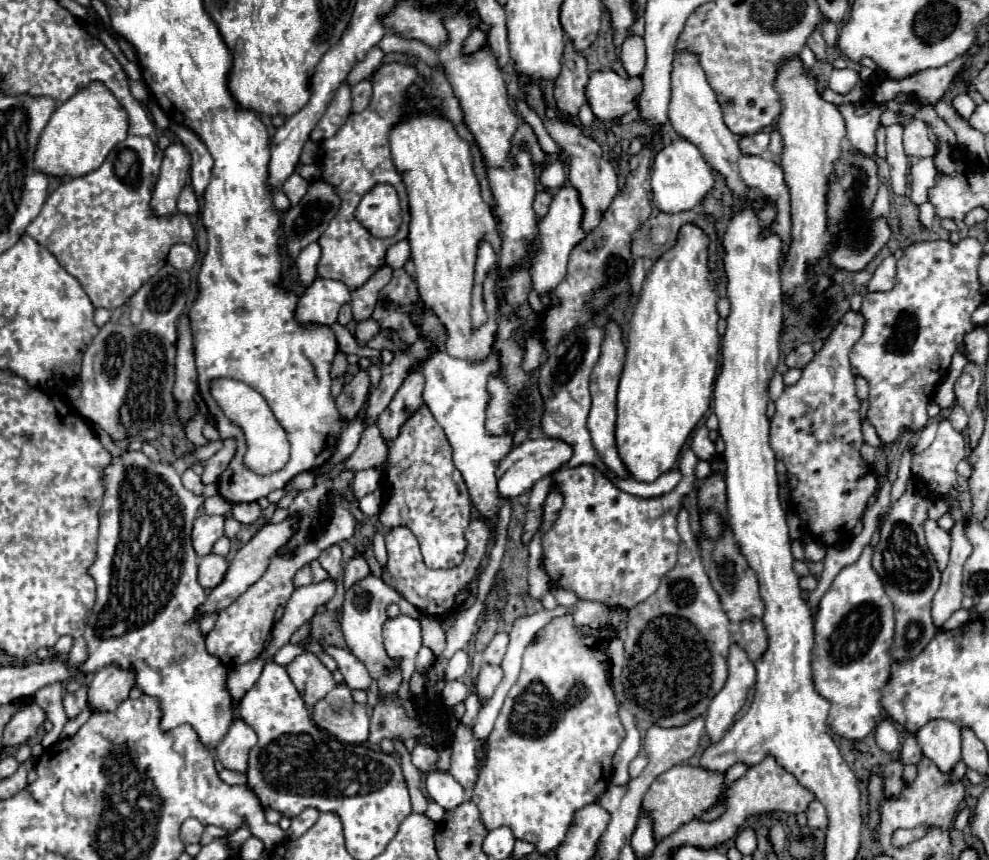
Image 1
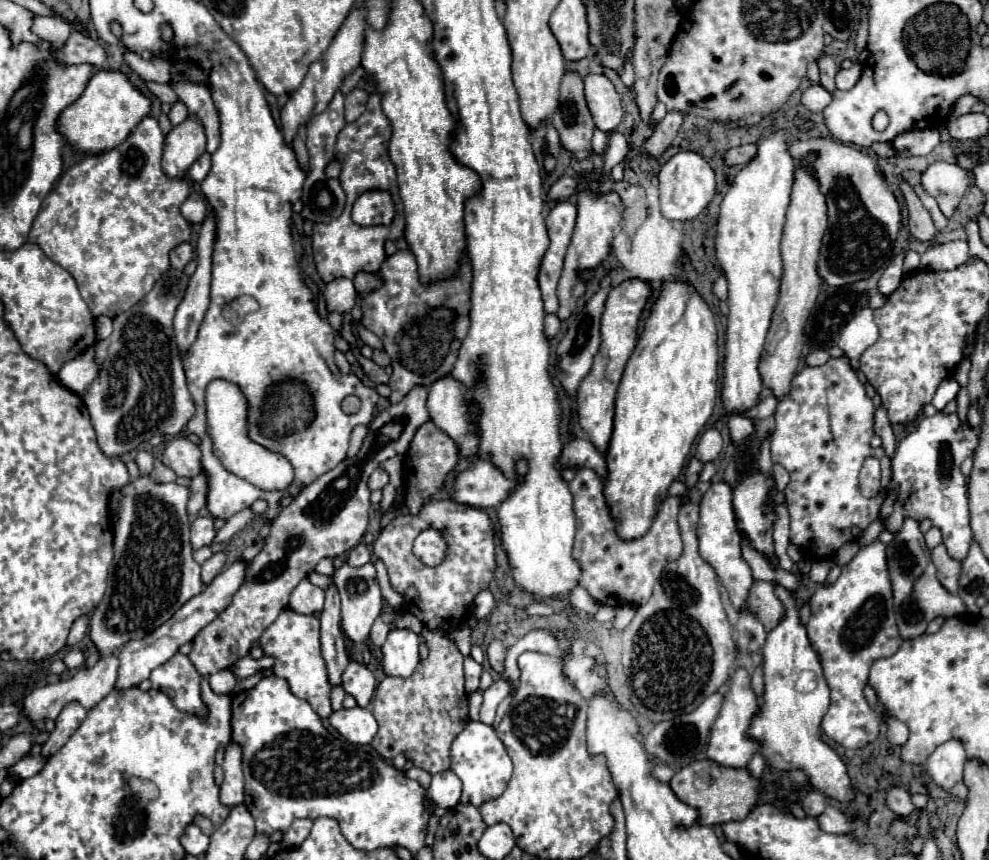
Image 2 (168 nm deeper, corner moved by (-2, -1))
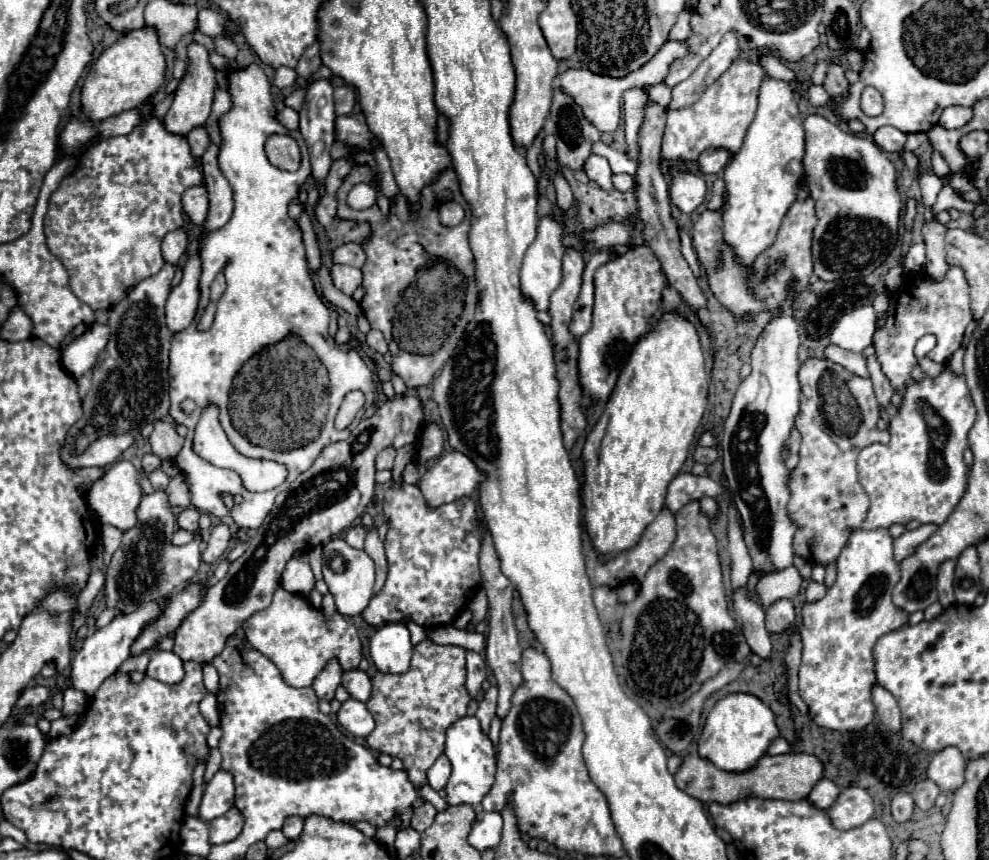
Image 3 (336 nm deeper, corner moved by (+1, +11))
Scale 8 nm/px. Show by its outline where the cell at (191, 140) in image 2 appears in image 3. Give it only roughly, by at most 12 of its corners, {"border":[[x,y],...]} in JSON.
{"border":[[189,44],[189,66],[163,126],[187,136],[209,118],[215,70]]}

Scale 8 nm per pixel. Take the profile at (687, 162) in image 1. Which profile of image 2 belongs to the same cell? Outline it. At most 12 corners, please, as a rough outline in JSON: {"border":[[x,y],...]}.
{"border":[[678,152],[658,174],[662,216],[692,220],[716,180],[696,152]]}

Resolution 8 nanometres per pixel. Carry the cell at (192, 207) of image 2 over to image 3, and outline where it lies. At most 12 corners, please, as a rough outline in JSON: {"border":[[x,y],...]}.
{"border":[[205,186],[183,192],[183,210],[195,224],[207,218]]}

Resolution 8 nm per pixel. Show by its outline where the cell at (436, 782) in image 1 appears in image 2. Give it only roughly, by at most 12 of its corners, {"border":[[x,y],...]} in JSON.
{"border":[[452,770],[432,776],[428,796],[454,808],[462,782]]}

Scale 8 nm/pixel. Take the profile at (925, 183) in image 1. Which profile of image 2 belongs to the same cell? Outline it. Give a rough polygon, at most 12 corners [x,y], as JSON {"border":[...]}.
{"border":[[934,162],[922,186],[952,218],[968,188],[958,164]]}

